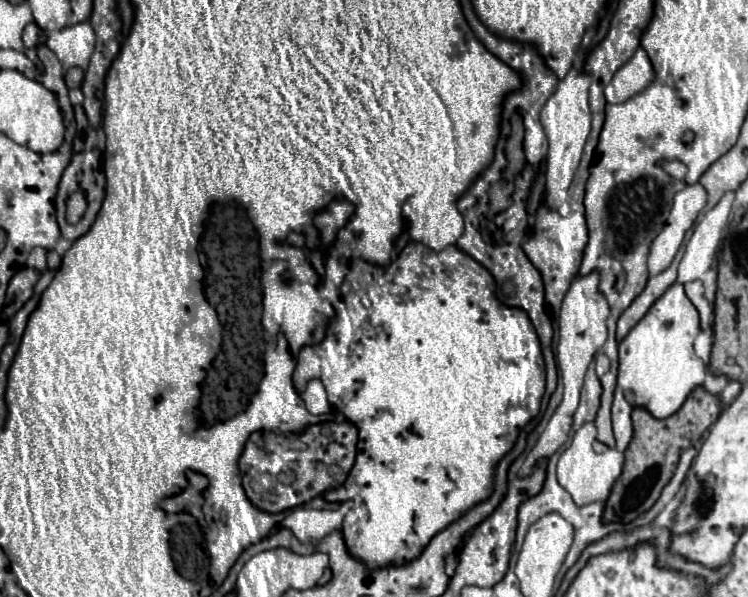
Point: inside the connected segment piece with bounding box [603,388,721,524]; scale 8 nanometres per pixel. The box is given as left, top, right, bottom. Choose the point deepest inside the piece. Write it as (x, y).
(650, 460)

